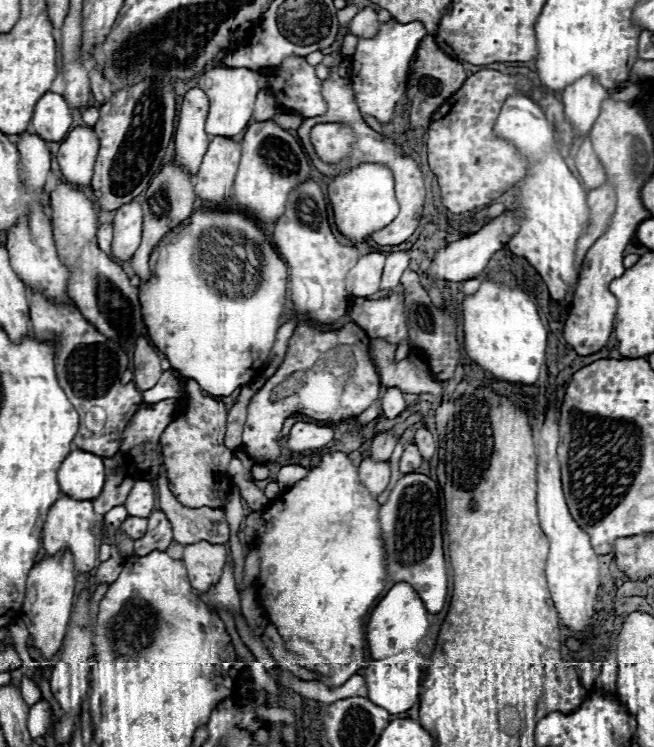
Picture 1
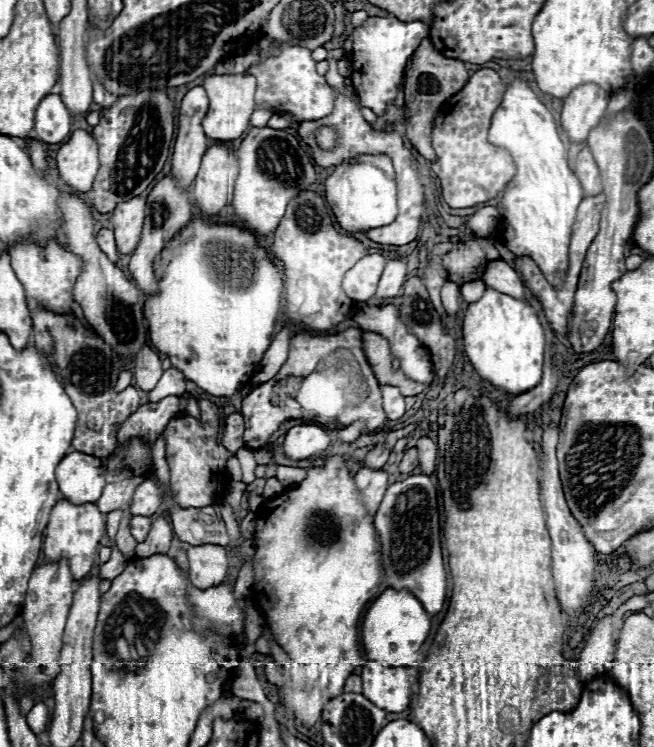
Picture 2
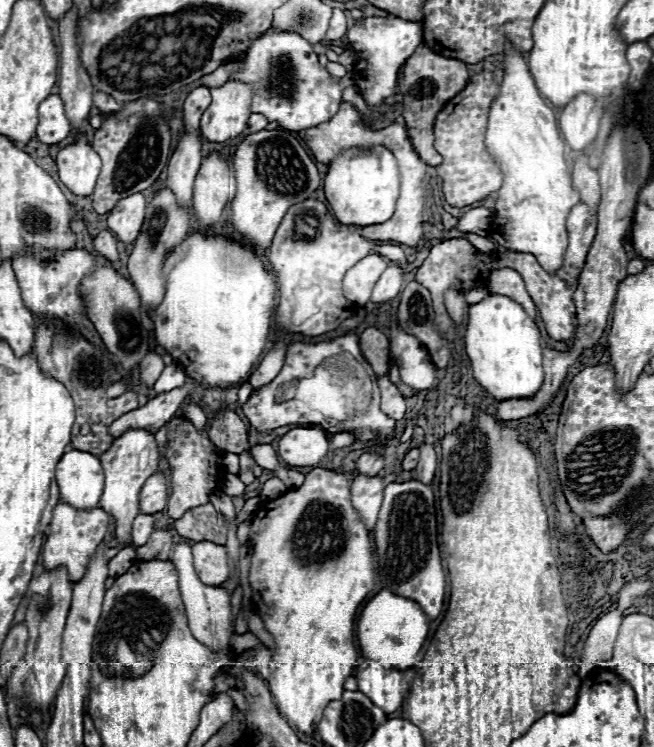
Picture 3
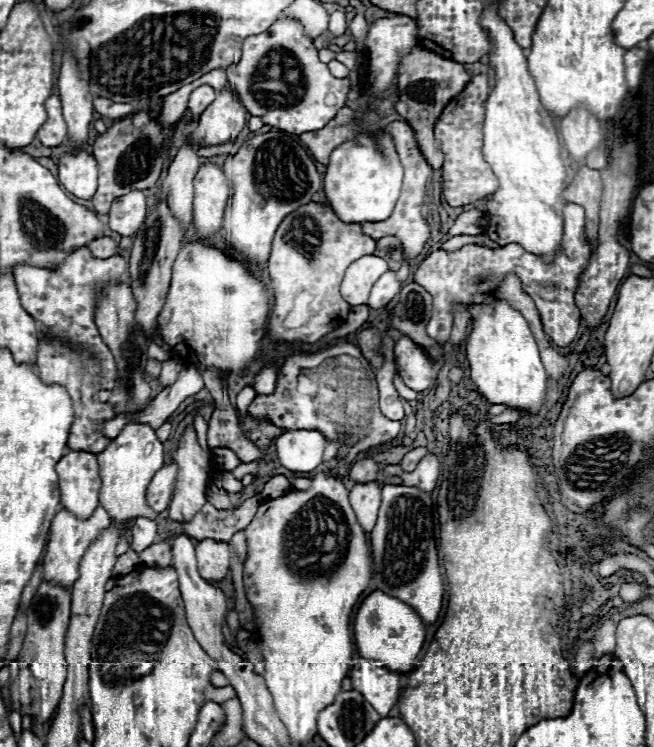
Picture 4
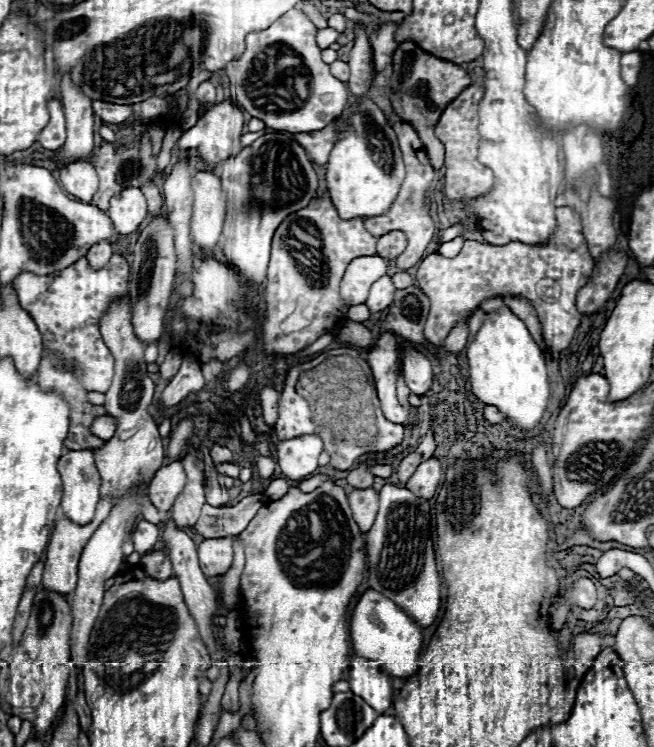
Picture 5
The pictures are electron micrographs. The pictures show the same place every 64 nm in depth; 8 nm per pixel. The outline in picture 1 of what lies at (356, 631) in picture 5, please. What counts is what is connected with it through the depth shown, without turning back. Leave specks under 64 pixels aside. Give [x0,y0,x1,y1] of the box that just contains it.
[366,584,428,660]

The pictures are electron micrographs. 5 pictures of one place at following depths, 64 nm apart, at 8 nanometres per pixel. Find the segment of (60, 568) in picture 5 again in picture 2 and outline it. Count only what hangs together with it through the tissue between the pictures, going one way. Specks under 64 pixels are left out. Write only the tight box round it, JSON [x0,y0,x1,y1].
[44,500,106,580]

